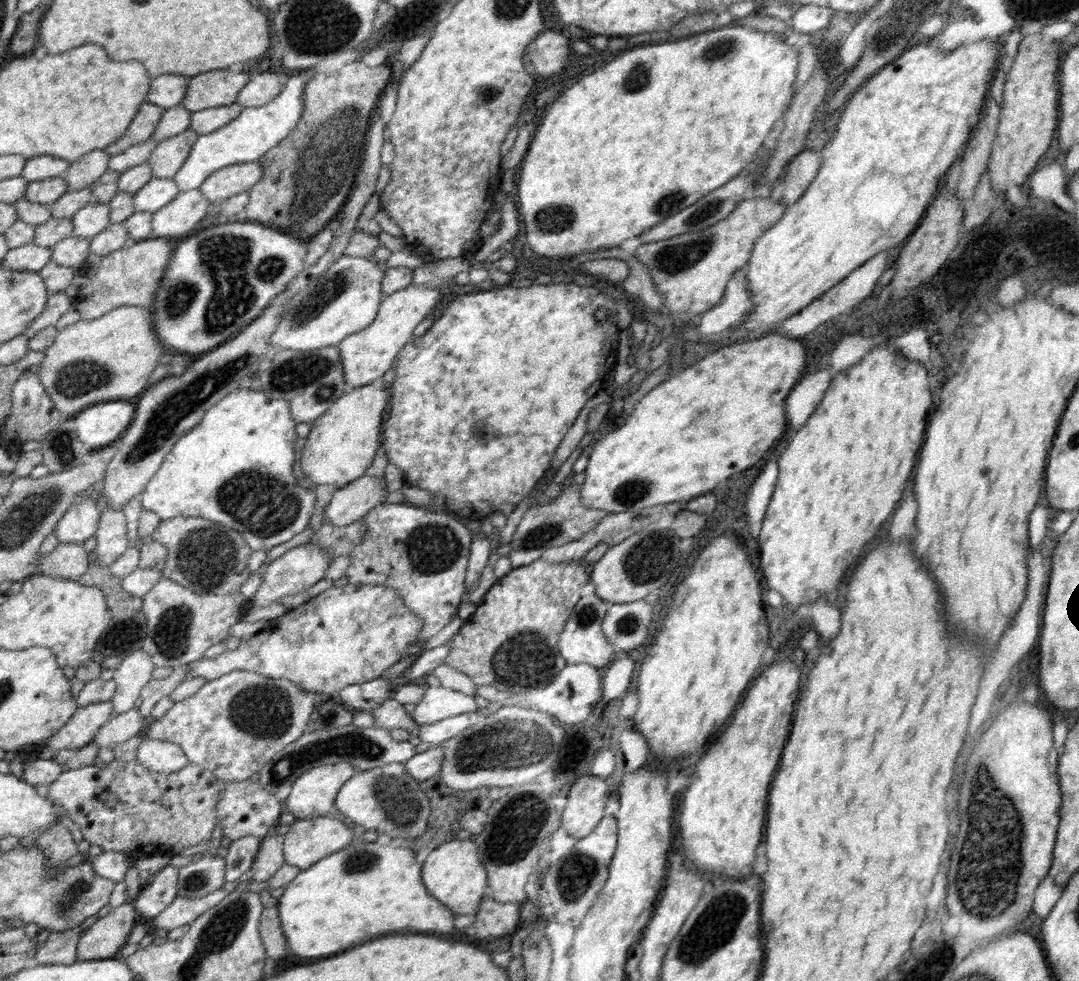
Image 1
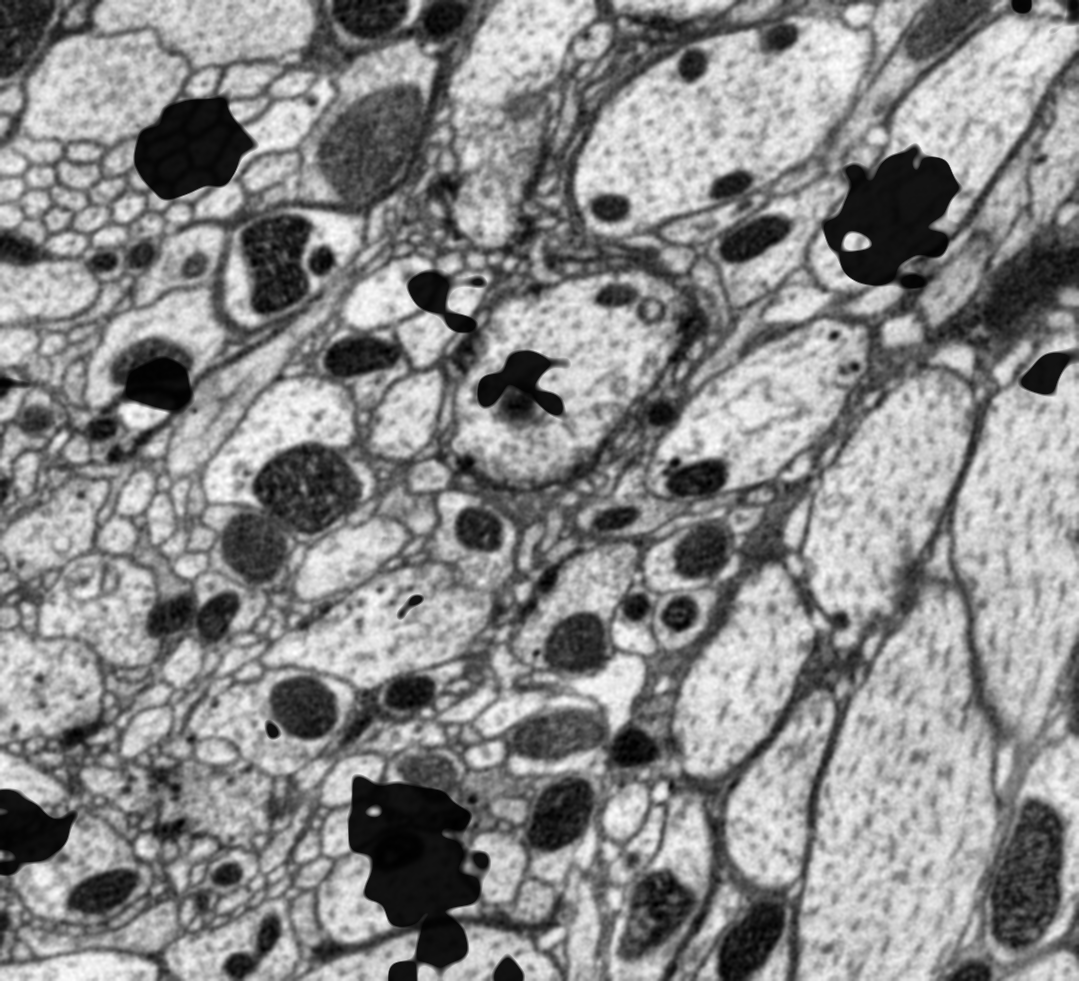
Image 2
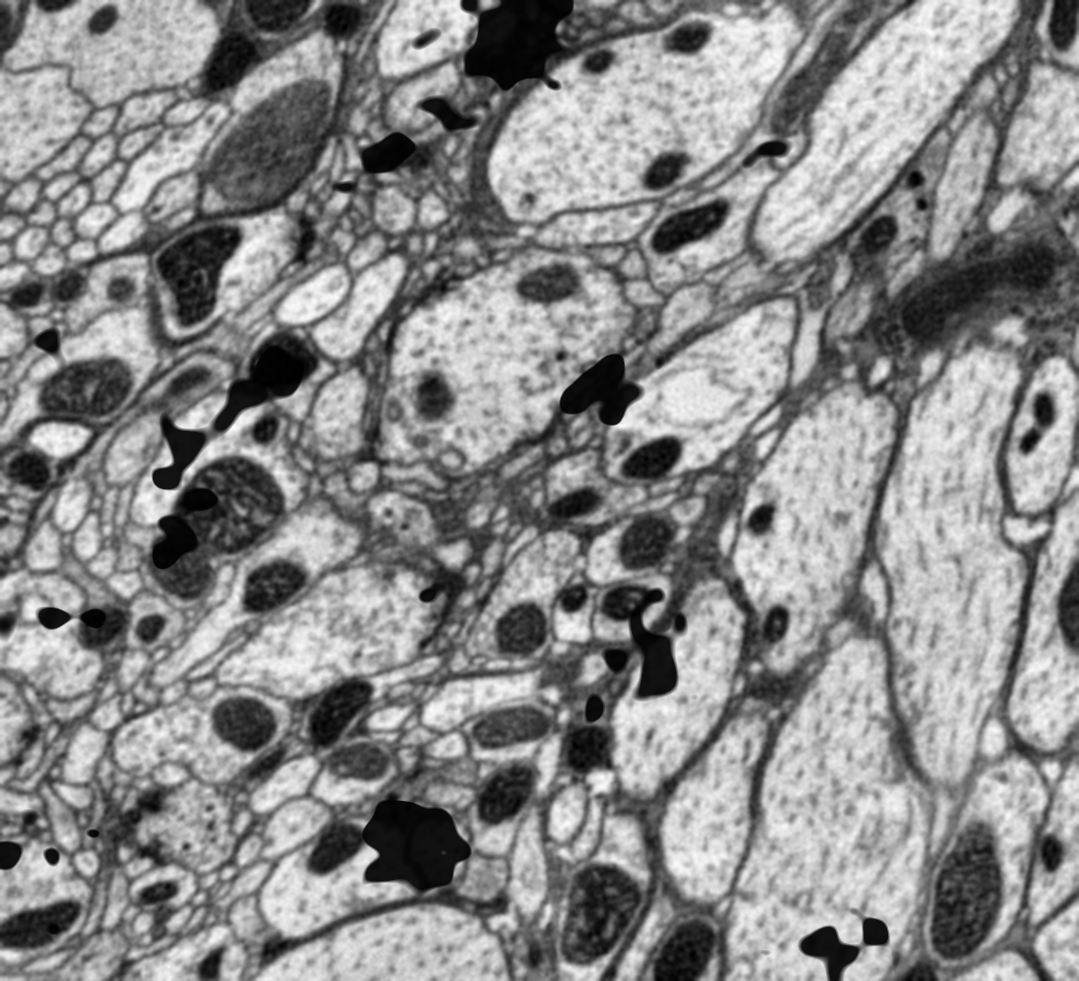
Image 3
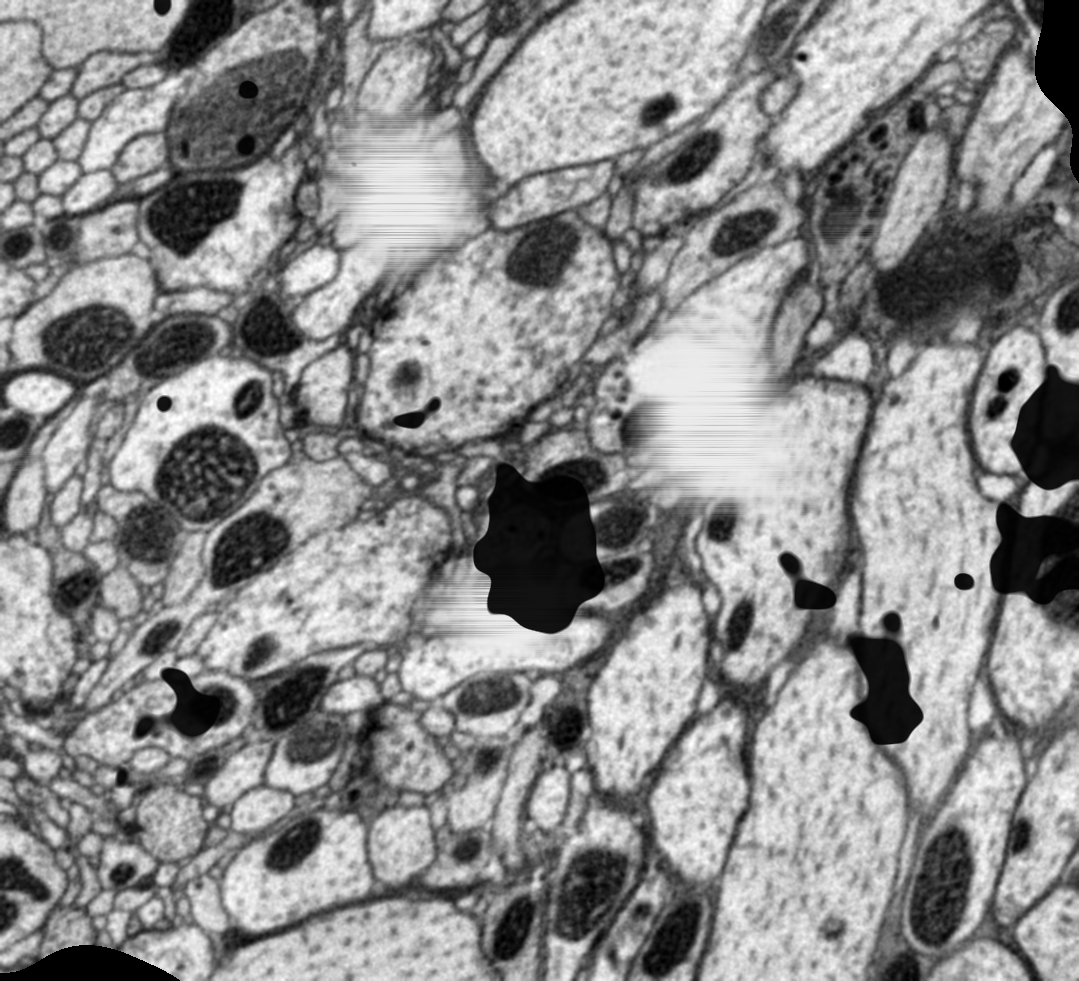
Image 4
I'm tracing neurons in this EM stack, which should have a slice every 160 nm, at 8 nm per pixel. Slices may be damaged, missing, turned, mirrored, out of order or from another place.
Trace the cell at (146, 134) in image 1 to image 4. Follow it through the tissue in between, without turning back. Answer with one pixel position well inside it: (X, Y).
(25, 118)

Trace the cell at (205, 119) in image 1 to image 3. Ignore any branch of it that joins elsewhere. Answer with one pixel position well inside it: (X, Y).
(132, 145)

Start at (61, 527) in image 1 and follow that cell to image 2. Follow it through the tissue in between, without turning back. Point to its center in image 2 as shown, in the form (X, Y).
(138, 492)

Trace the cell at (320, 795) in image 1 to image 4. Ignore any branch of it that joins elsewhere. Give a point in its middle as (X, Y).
(245, 771)

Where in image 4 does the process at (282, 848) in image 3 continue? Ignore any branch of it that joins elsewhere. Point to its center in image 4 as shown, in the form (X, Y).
(256, 810)

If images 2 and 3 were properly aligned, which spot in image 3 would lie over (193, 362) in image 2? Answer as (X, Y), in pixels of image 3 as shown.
(114, 391)

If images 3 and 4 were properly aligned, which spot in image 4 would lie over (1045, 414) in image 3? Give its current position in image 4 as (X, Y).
(1018, 368)

